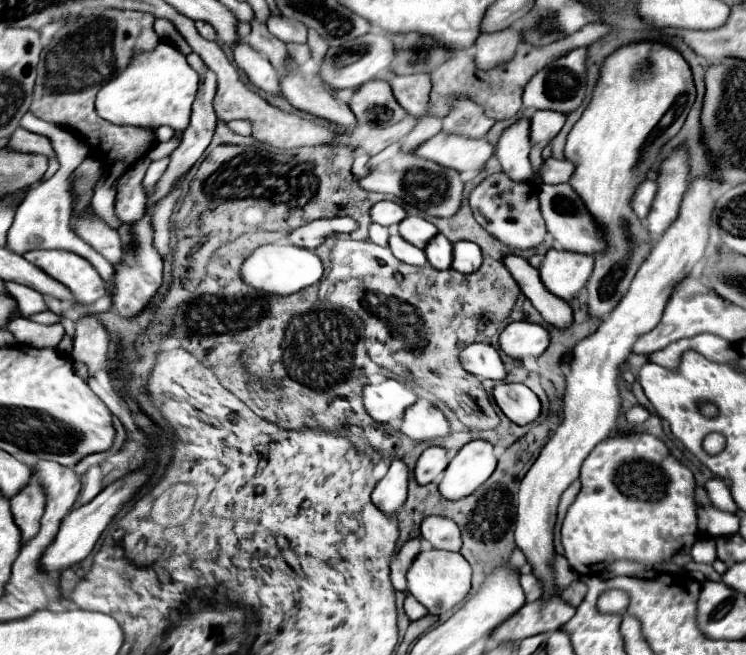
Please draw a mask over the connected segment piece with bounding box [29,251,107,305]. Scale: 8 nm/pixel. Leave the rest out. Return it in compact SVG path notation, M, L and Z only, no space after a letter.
M29 251L29 261L53 279L61 281L77 303L95 303L105 297L107 287L99 273L83 257L69 251Z

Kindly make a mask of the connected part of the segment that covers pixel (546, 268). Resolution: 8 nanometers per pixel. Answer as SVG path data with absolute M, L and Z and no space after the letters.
M551 249L547 251L539 273L549 293L571 303L579 295L579 291L587 285L593 273L593 265L595 265L593 257Z

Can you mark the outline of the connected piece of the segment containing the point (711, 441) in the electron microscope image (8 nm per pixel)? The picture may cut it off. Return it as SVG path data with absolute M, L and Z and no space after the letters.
M710 433L703 441L703 448L707 453L719 453L725 447L725 437L719 433Z

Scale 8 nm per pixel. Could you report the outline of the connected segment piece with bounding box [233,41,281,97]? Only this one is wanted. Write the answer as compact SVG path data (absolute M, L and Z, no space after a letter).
M241 41L233 47L233 55L235 55L237 67L247 73L249 81L255 87L259 87L265 93L271 93L275 97L281 95L279 73L275 71L275 67L265 57L261 57L257 51L253 51L245 41Z

